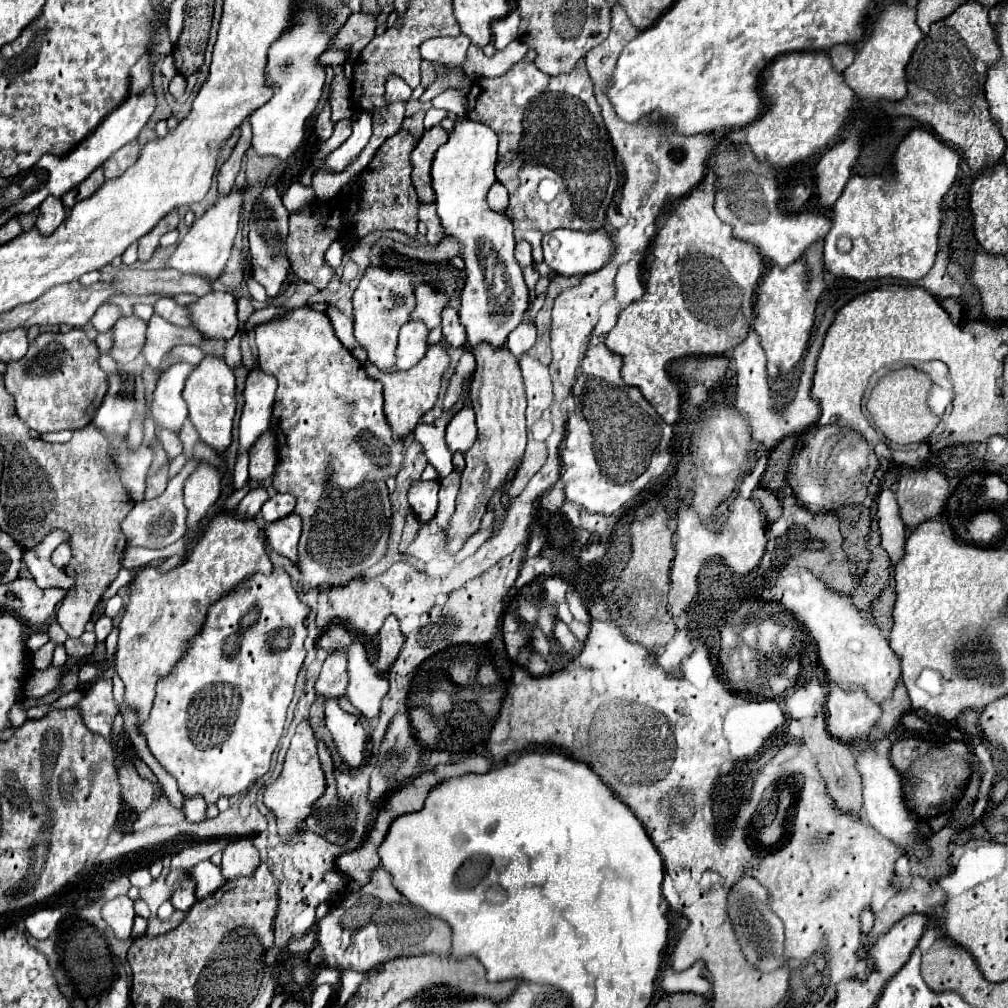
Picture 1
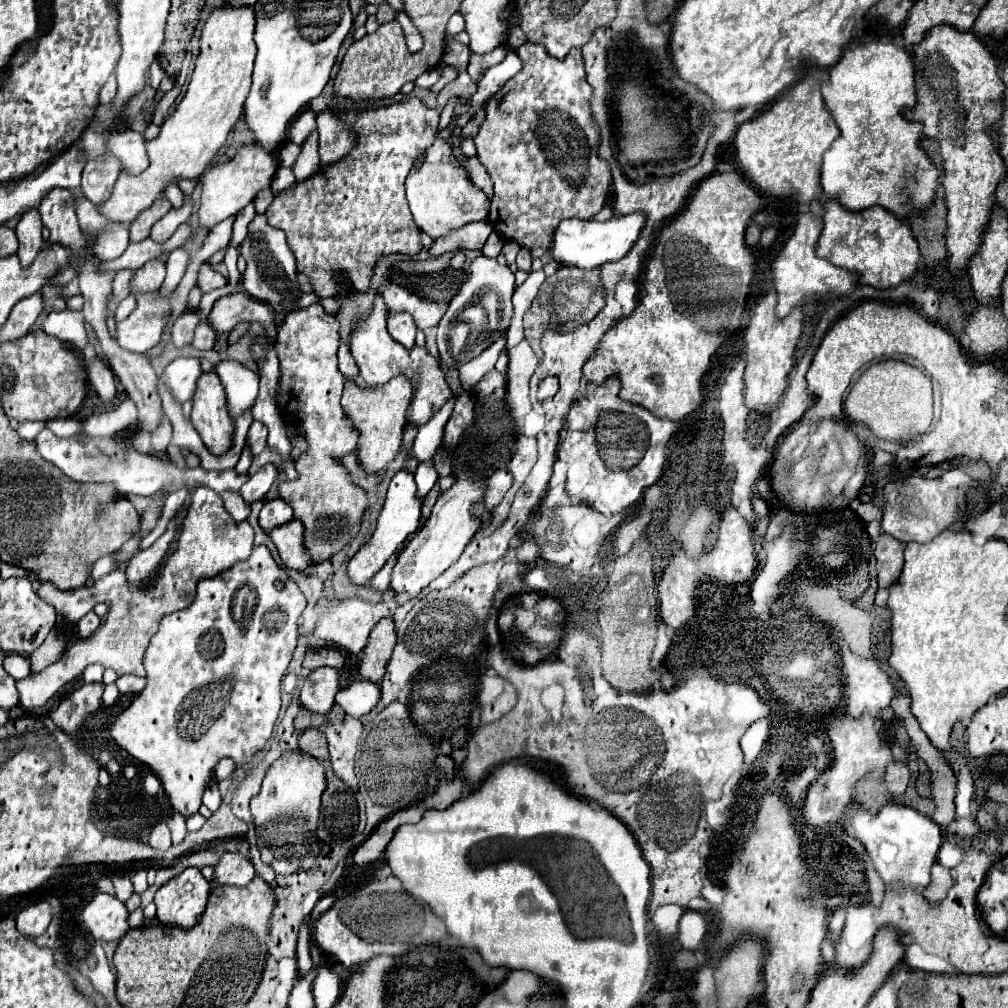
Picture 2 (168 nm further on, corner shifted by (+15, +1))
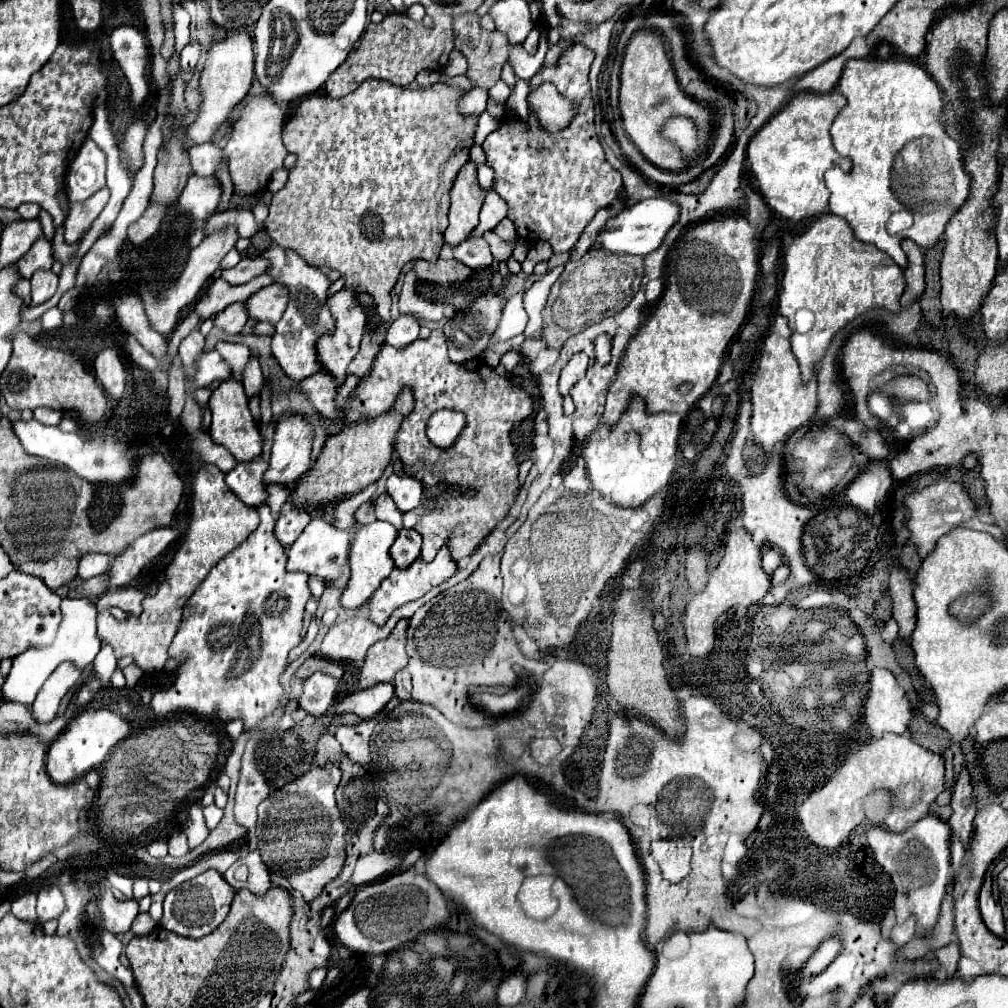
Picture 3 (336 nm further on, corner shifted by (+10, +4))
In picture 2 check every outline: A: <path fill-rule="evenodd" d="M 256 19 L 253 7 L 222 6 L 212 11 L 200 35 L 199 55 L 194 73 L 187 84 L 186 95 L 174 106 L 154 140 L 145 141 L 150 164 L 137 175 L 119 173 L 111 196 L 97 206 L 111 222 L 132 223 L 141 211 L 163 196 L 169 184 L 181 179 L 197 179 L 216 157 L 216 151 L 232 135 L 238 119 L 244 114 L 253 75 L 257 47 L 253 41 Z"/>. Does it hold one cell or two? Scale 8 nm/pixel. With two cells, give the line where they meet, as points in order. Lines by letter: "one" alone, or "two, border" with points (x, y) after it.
A: one

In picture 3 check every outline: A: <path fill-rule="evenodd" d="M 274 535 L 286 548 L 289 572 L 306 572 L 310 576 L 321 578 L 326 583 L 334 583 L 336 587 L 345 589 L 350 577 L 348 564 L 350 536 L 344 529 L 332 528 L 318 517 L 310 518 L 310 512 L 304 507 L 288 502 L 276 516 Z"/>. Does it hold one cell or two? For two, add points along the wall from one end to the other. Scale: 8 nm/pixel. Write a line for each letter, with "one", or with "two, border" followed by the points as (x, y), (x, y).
A: two, border (310, 518), (304, 528), (286, 548)

